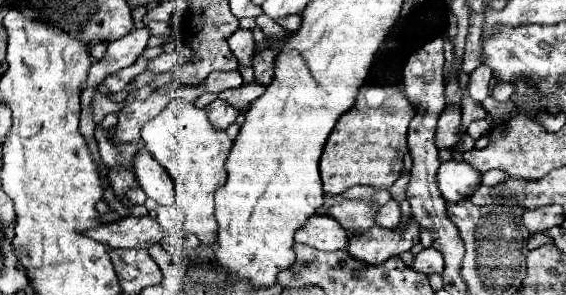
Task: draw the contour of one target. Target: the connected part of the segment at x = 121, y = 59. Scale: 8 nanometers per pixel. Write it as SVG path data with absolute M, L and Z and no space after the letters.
M139 28L139 30L131 30L121 40L111 42L105 56L99 62L93 64L93 68L91 68L89 76L87 76L87 84L83 84L83 88L95 88L109 74L131 66L137 60L137 56L145 50L147 40L149 40L149 30Z

